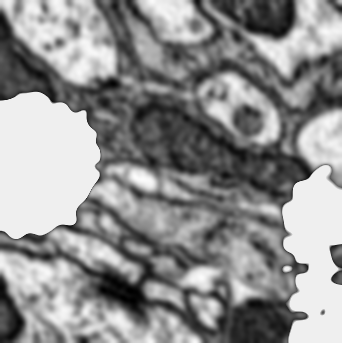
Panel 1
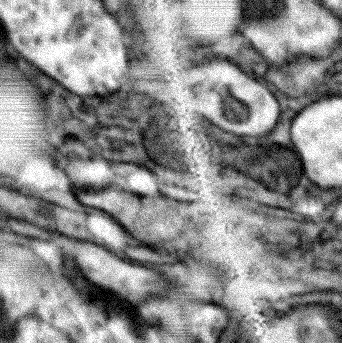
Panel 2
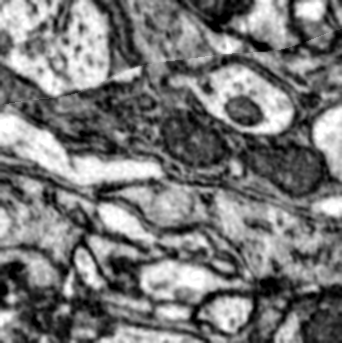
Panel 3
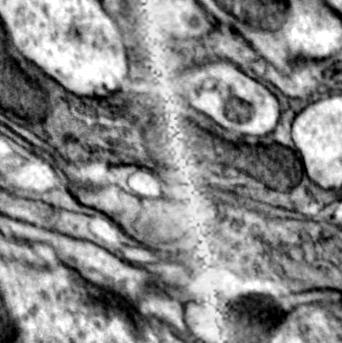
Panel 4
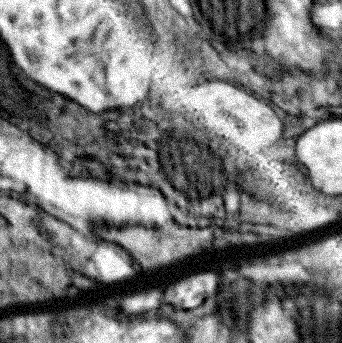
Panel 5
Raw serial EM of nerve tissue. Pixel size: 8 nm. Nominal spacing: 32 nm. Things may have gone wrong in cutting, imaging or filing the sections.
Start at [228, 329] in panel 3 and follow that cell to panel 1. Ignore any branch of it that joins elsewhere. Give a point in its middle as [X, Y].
[210, 311]

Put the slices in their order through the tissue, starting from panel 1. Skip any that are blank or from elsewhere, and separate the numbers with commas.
1, 4, 2, 5, 3

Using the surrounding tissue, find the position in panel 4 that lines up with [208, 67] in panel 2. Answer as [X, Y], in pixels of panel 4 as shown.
[209, 66]

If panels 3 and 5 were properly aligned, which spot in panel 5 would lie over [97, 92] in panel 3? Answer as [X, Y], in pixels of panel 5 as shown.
[98, 115]

